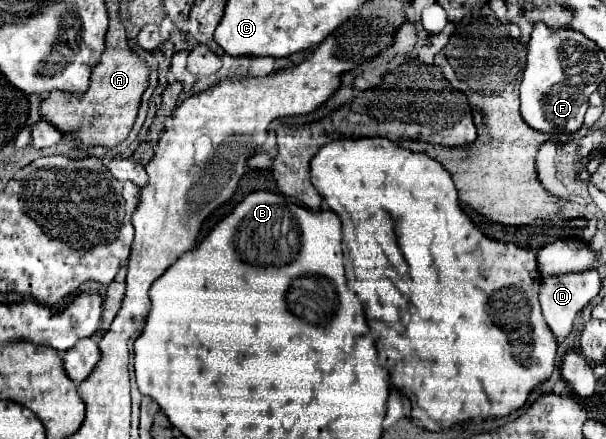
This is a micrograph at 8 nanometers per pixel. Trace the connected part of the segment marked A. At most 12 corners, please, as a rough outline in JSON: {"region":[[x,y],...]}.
{"region":[[109,28],[89,94],[53,92],[41,116],[79,148],[123,142],[149,68]]}

